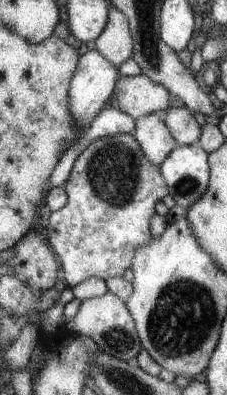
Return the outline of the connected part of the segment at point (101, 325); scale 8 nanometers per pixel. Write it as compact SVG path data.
M109 290L101 297L82 300L77 314L65 322L65 329L90 337L101 351L126 362L134 362L138 351L144 348L136 330L135 320L125 301Z

